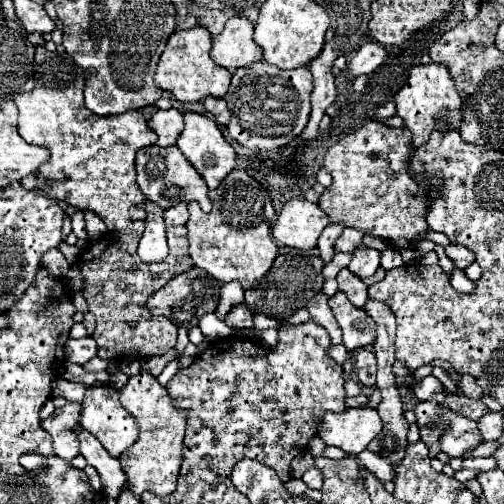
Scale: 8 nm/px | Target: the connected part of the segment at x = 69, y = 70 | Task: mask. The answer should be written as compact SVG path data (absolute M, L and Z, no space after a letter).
M44 46L36 48L34 58L34 78L36 86L30 92L18 94L14 98L18 106L18 132L28 144L40 144L50 150L50 160L38 172L38 188L42 194L64 200L80 210L96 212L108 226L108 230L124 230L134 220L144 220L144 210L136 204L142 204L146 196L136 184L134 156L140 148L152 146L158 140L158 134L148 126L140 110L130 110L126 114L98 116L90 112L82 98L84 72L66 52L48 52Z

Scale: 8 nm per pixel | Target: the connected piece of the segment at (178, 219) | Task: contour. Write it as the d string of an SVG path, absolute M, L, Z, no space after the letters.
M186 202L172 206L170 210L164 210L164 222L168 228L172 226L184 226L188 222L188 210L186 210Z

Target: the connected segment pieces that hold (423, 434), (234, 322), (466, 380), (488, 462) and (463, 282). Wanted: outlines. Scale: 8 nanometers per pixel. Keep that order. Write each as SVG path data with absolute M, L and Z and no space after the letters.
M418 402L414 414L416 414L416 424L420 428L420 438L428 446L430 456L434 458L440 452L438 436L444 430L444 420L438 416L438 402Z
M240 304L240 306L234 306L228 314L226 314L226 320L224 320L228 326L232 328L250 328L252 326L252 312L246 308L246 304Z
M468 374L460 376L460 380L456 382L456 386L462 388L462 394L464 394L464 396L470 396L472 400L482 398L482 388L480 388L480 386L476 384L476 380L474 380L472 376L468 376Z
M468 457L463 459L462 468L472 468L485 472L497 468L497 464L492 457Z
M454 266L454 270L452 270L450 284L454 286L454 290L464 292L464 294L468 294L468 292L472 292L472 290L474 290L474 282L472 282L472 280L466 276L466 272L464 272L464 270L460 270L458 266Z

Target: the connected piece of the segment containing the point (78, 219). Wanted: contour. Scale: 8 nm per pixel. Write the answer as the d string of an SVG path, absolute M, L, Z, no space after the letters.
M76 212L76 214L72 216L72 234L74 234L76 238L82 238L82 240L88 238L86 224L84 224L84 214L82 214L82 212Z

